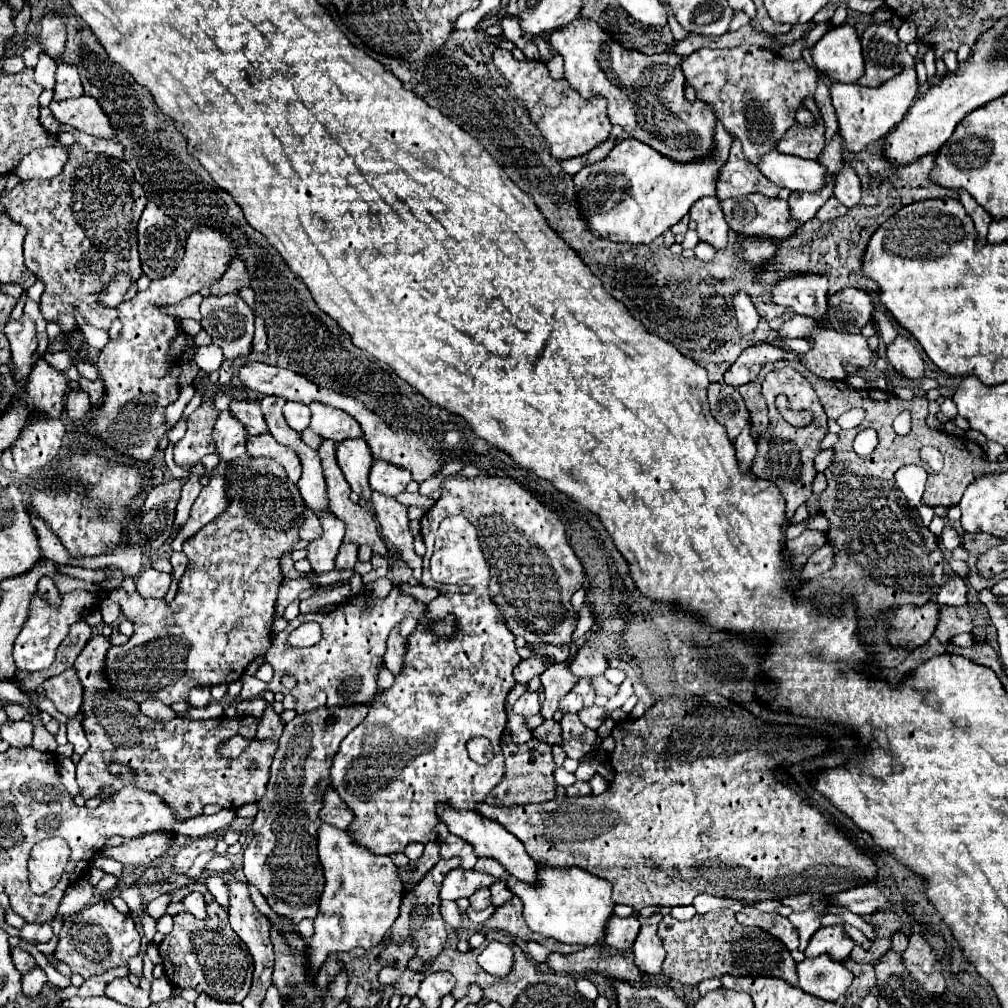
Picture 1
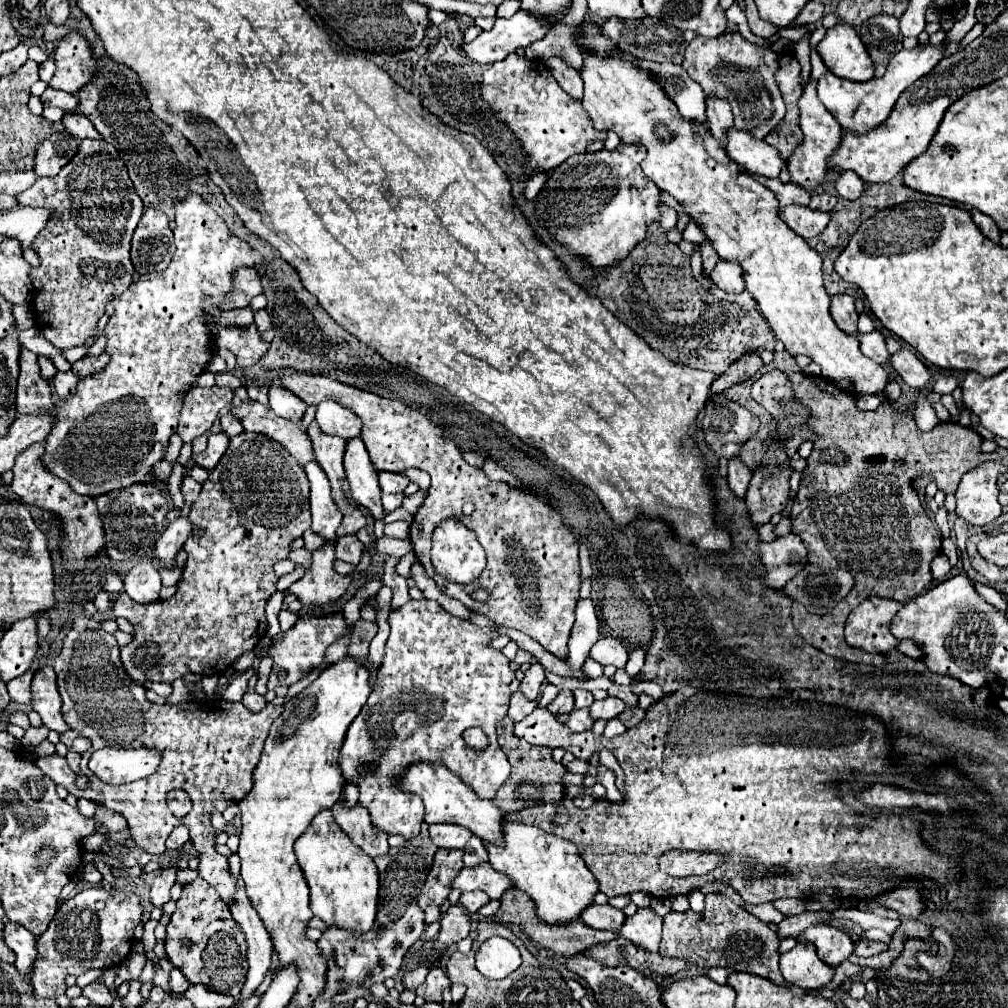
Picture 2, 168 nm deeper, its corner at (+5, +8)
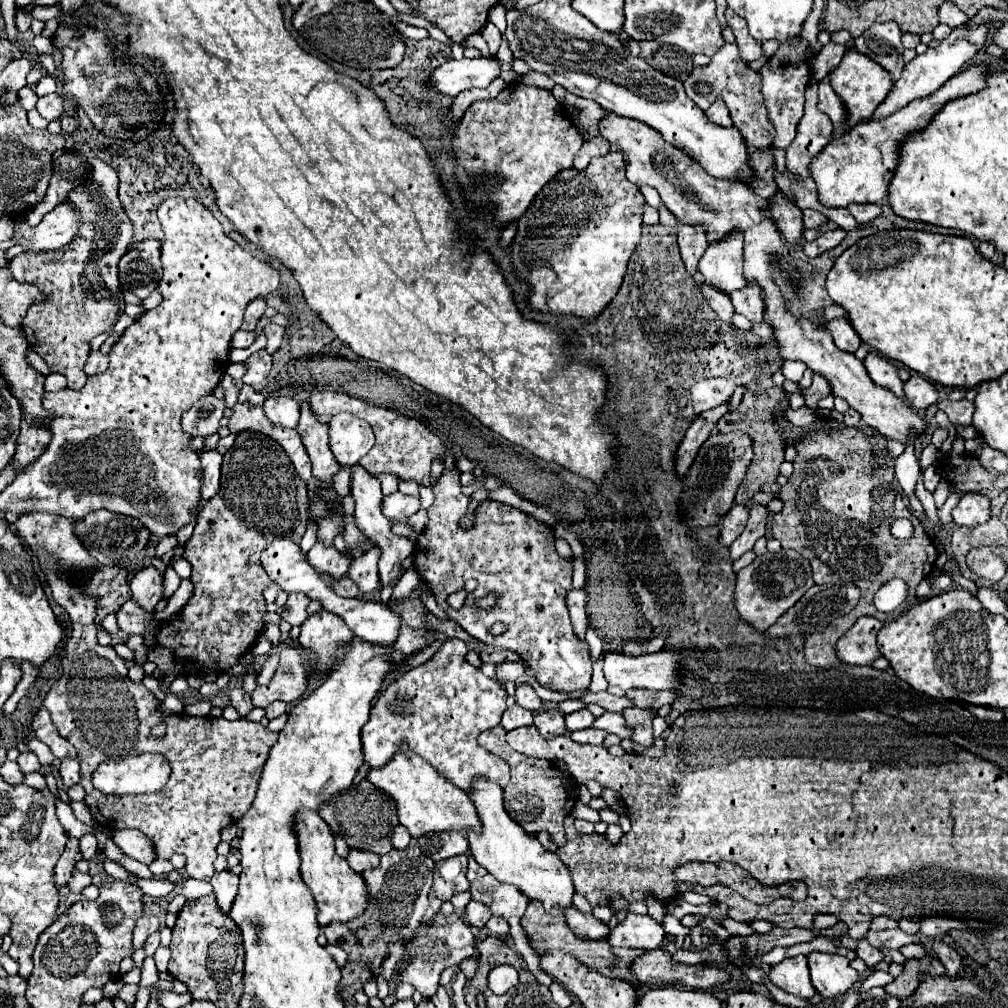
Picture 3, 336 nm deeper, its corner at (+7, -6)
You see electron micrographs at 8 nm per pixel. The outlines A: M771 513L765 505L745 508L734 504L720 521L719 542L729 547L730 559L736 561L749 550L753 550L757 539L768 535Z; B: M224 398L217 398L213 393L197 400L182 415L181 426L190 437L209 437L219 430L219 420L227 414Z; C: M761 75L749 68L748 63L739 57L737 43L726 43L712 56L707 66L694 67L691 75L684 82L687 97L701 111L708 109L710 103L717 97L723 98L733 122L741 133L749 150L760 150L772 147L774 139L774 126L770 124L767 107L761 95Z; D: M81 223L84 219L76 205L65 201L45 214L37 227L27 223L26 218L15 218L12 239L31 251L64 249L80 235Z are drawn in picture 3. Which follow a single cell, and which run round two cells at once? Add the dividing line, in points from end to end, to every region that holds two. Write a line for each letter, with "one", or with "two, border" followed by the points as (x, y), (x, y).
A: two, border (750, 509), (741, 533), (730, 544), (730, 547)
B: one
C: one
D: one

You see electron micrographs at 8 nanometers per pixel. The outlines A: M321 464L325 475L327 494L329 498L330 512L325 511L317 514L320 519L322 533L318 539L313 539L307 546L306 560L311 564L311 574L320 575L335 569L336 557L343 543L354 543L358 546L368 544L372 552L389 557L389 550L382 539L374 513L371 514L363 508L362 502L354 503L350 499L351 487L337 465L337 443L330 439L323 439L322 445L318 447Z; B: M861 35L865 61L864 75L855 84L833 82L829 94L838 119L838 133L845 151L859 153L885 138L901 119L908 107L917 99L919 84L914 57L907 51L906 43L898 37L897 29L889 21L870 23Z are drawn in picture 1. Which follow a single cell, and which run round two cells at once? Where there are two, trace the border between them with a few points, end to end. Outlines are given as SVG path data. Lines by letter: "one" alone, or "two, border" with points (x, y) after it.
A: two, border (330, 512), (344, 525), (343, 542)
B: two, border (913, 67), (908, 66), (889, 80), (874, 87), (857, 83)

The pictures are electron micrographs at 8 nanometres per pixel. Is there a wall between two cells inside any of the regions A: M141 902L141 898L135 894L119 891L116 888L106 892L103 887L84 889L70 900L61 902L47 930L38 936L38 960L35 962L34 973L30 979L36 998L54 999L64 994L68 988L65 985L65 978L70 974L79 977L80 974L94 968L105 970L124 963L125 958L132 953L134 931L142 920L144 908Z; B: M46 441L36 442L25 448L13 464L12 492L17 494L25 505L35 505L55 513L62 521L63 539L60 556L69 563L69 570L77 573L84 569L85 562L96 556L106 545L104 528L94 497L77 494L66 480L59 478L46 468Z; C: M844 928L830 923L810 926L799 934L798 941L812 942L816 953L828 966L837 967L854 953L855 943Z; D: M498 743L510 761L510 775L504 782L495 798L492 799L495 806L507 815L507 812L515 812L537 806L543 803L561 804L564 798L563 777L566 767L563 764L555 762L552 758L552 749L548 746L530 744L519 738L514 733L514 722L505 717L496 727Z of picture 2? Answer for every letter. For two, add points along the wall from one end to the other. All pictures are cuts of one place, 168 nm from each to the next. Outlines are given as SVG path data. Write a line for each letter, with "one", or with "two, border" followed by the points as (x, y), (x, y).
A: one
B: one
C: one
D: one

